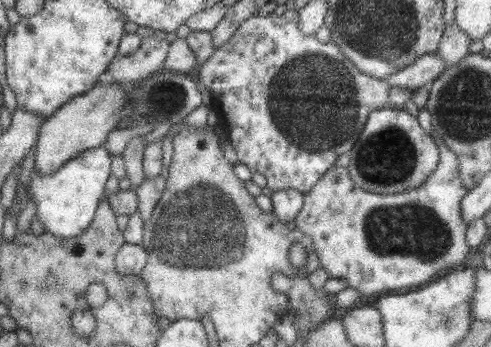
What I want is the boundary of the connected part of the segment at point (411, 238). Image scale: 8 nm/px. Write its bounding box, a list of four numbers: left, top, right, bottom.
[295,126,469,296]

